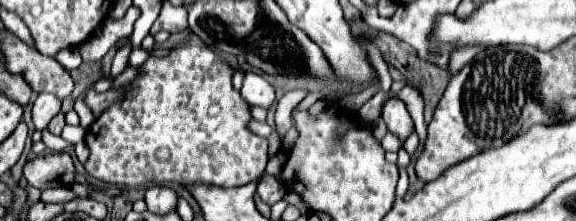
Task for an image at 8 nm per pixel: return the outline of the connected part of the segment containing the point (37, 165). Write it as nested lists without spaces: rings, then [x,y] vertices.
[[[68,152],[36,156],[24,166],[24,178],[38,190],[46,190],[50,186],[72,186],[74,176],[76,170]]]

